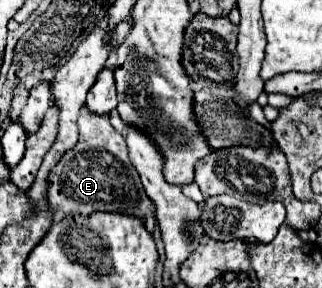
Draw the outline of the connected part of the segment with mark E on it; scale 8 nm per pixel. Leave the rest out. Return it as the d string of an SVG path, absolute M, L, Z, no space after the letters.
M85 108L79 116L79 142L65 152L63 160L49 174L49 204L53 212L61 208L65 214L75 210L83 216L91 212L119 212L145 218L147 210L155 210L127 156L125 138L113 130L105 116L91 116Z

